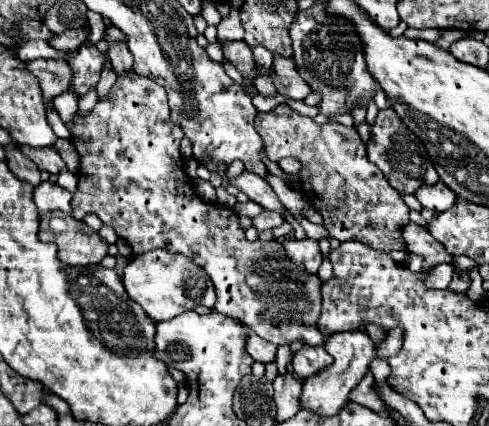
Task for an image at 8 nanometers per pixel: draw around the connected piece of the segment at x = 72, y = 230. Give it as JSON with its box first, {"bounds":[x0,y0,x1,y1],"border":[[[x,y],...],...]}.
{"bounds":[38,216,108,266],"border":[[[60,216],[66,222],[66,230],[54,232],[50,228],[50,218],[40,220],[38,238],[42,242],[54,242],[58,246],[58,258],[68,266],[90,266],[100,264],[108,254],[106,240],[100,238],[86,222],[78,222],[72,216]]]}

